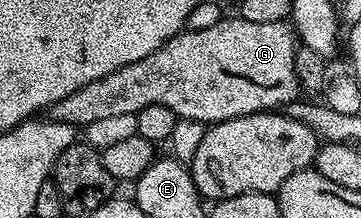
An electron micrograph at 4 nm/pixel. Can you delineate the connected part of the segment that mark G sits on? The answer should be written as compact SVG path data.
M223 17L216 25L211 25L208 29L200 29L197 32L183 30L170 41L166 41L166 45L154 49L154 53L150 53L150 57L142 57L142 61L134 61L134 65L126 65L114 73L106 73L106 77L98 77L98 81L90 81L90 85L82 85L82 89L70 93L70 97L55 103L50 108L50 116L52 115L52 119L56 123L69 123L72 127L88 127L91 123L104 123L107 119L124 119L127 115L128 118L134 117L139 111L146 109L146 105L166 105L166 109L170 109L181 119L193 119L199 123L211 125L222 121L230 121L234 117L253 115L259 111L284 109L289 102L297 98L300 91L300 82L296 80L296 74L294 73L294 57L296 56L297 46L298 36L291 22L275 23L269 21L258 25L254 21L246 21L239 17L233 17L233 19Z

